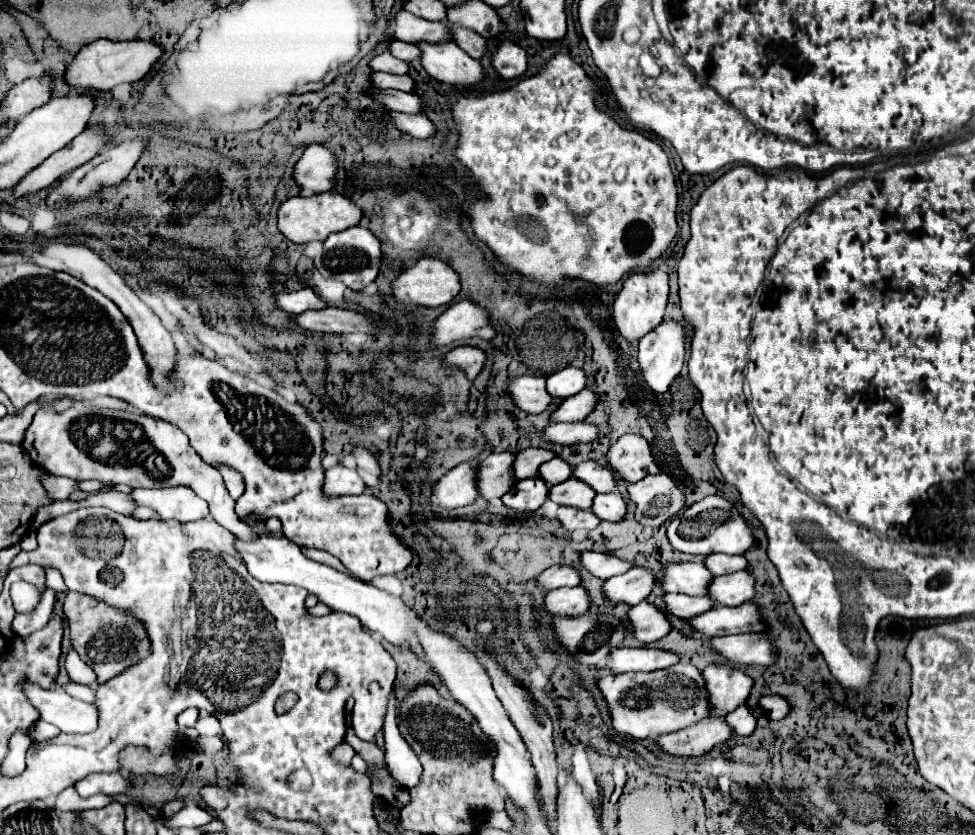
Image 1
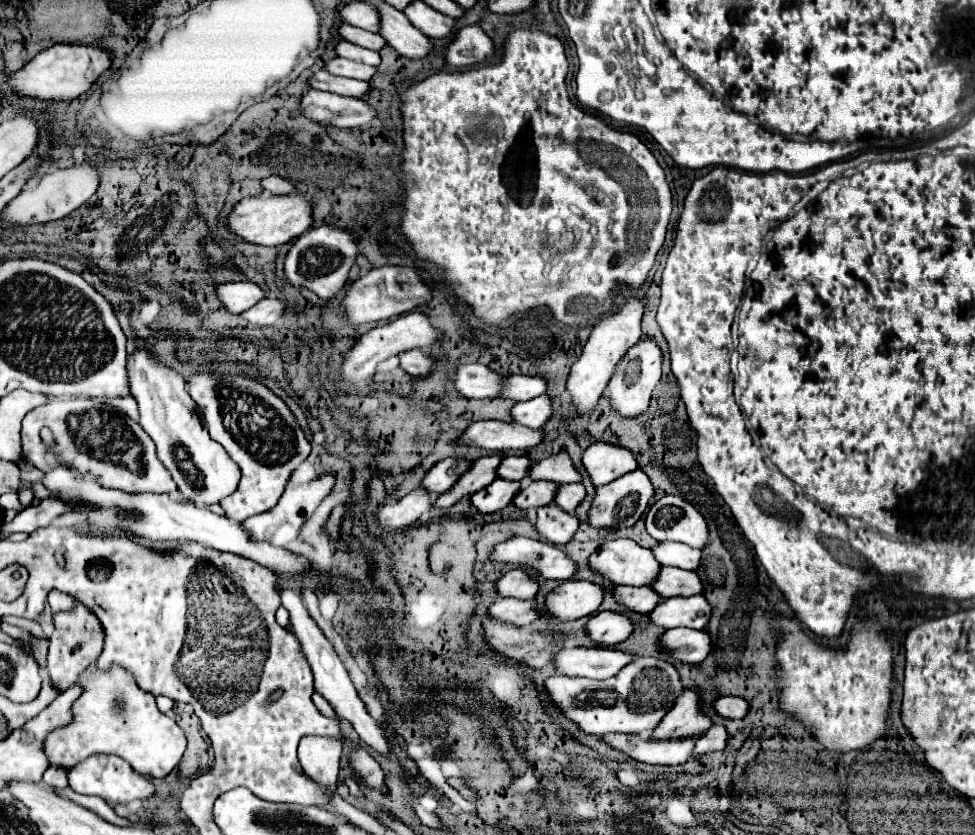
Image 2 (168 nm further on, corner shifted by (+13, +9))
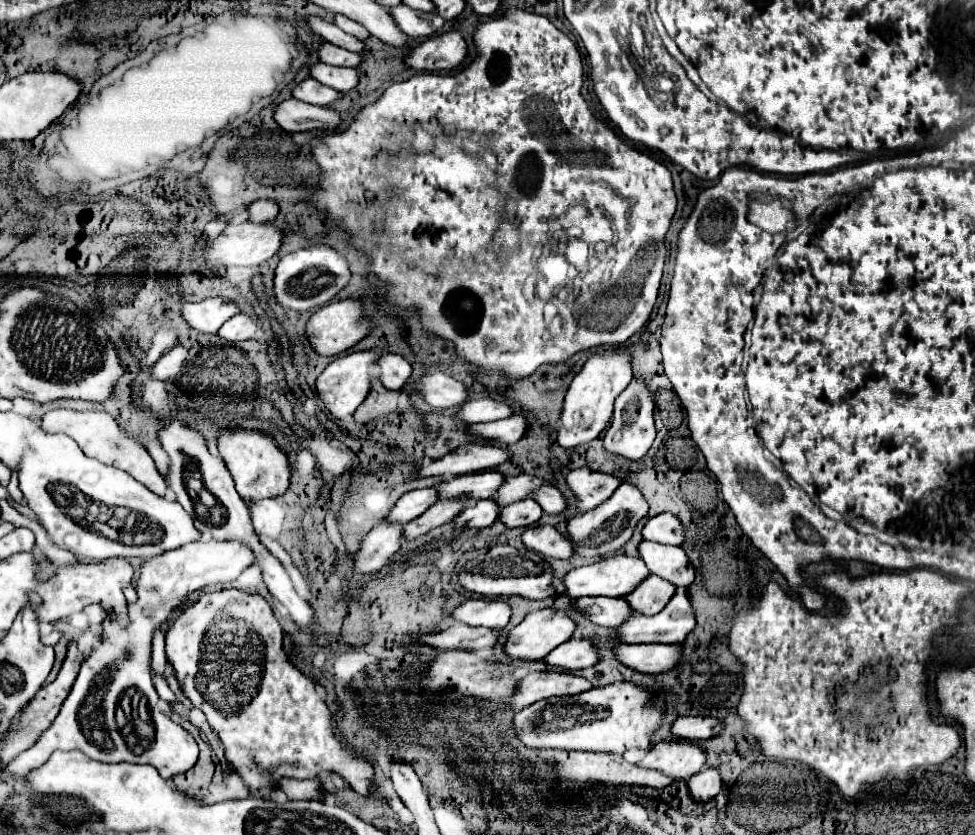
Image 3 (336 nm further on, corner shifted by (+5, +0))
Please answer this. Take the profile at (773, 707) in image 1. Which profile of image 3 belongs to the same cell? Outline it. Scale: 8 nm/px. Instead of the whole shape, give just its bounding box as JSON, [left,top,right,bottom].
[671,716,721,740]

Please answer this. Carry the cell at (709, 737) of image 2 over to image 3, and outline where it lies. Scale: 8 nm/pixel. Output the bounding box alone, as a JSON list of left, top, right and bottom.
[687,768,721,804]

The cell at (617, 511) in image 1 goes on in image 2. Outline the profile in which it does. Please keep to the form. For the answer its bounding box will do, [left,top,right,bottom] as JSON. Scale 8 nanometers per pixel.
[555,483,585,513]

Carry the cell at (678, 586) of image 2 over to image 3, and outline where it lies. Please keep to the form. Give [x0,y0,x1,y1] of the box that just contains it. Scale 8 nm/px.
[625,574,675,616]

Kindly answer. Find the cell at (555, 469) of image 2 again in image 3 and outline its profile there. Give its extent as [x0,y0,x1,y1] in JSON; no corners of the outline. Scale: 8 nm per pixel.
[491,474,553,508]

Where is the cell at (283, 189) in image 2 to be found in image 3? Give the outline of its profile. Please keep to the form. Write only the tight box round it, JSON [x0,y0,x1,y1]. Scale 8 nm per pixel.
[249,200,279,222]

